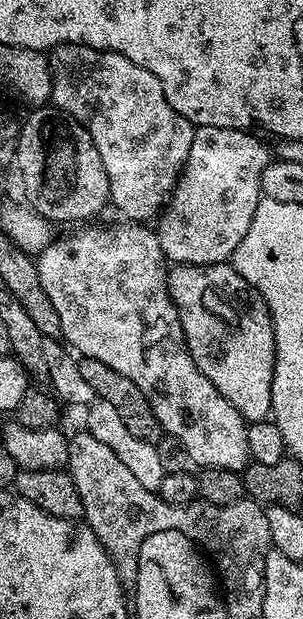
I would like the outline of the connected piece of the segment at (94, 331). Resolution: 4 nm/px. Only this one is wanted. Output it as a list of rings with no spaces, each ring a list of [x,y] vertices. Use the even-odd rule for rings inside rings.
[[[124,222],[121,228],[88,227],[92,226],[81,227],[84,228],[81,232],[76,232],[73,236],[64,236],[61,240],[59,238],[53,239],[38,253],[38,259],[36,260],[36,269],[38,270],[38,278],[42,282],[42,290],[46,290],[47,296],[54,306],[54,311],[58,314],[60,336],[66,341],[67,347],[75,350],[81,357],[106,362],[106,366],[110,366],[110,370],[118,370],[118,374],[126,374],[126,378],[130,378],[130,382],[134,382],[134,386],[138,386],[138,390],[142,390],[142,394],[146,394],[161,429],[181,443],[193,465],[200,468],[221,468],[222,470],[234,470],[243,473],[250,463],[248,424],[242,418],[242,414],[238,414],[238,410],[234,410],[234,406],[230,406],[230,402],[226,402],[226,398],[222,398],[222,394],[218,394],[214,382],[210,382],[210,378],[206,378],[206,374],[202,374],[202,370],[198,370],[198,366],[186,346],[182,334],[182,322],[178,318],[178,310],[174,306],[172,295],[168,289],[169,265],[160,249],[155,231],[151,227],[148,229],[148,226],[140,222]]]

